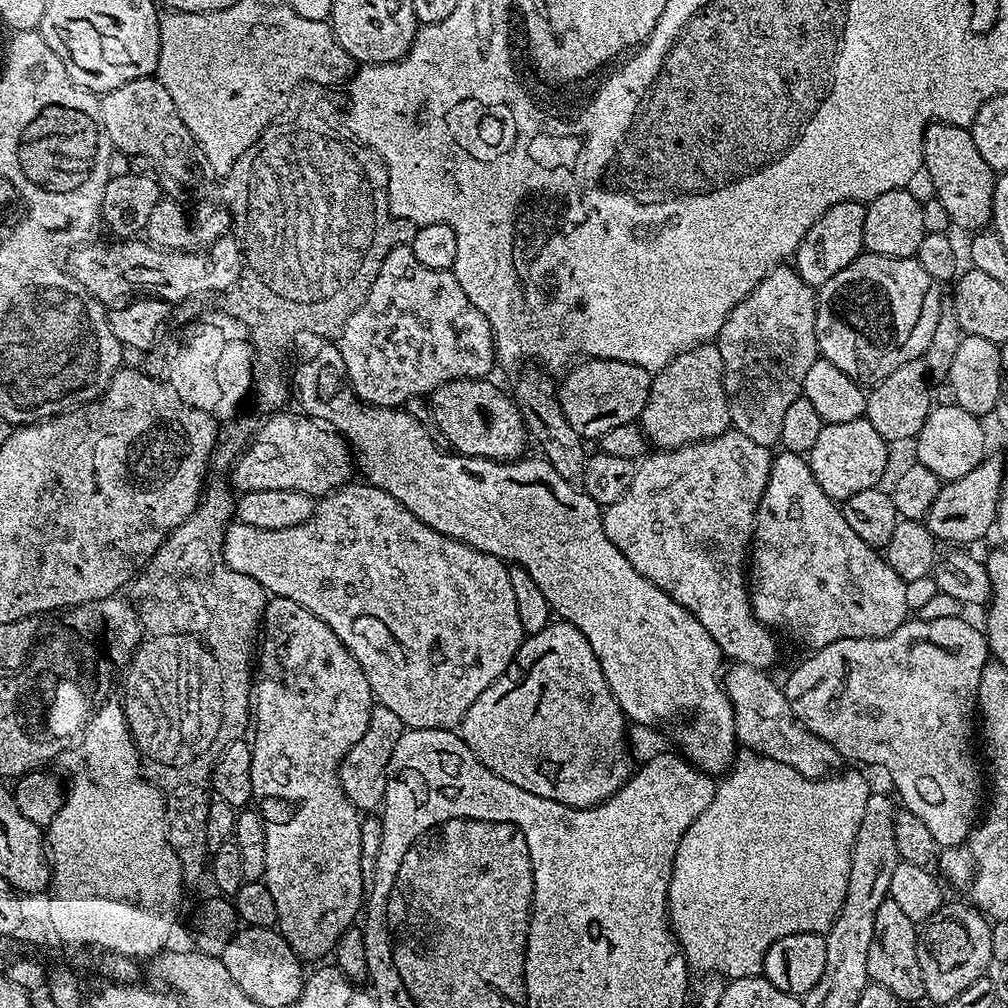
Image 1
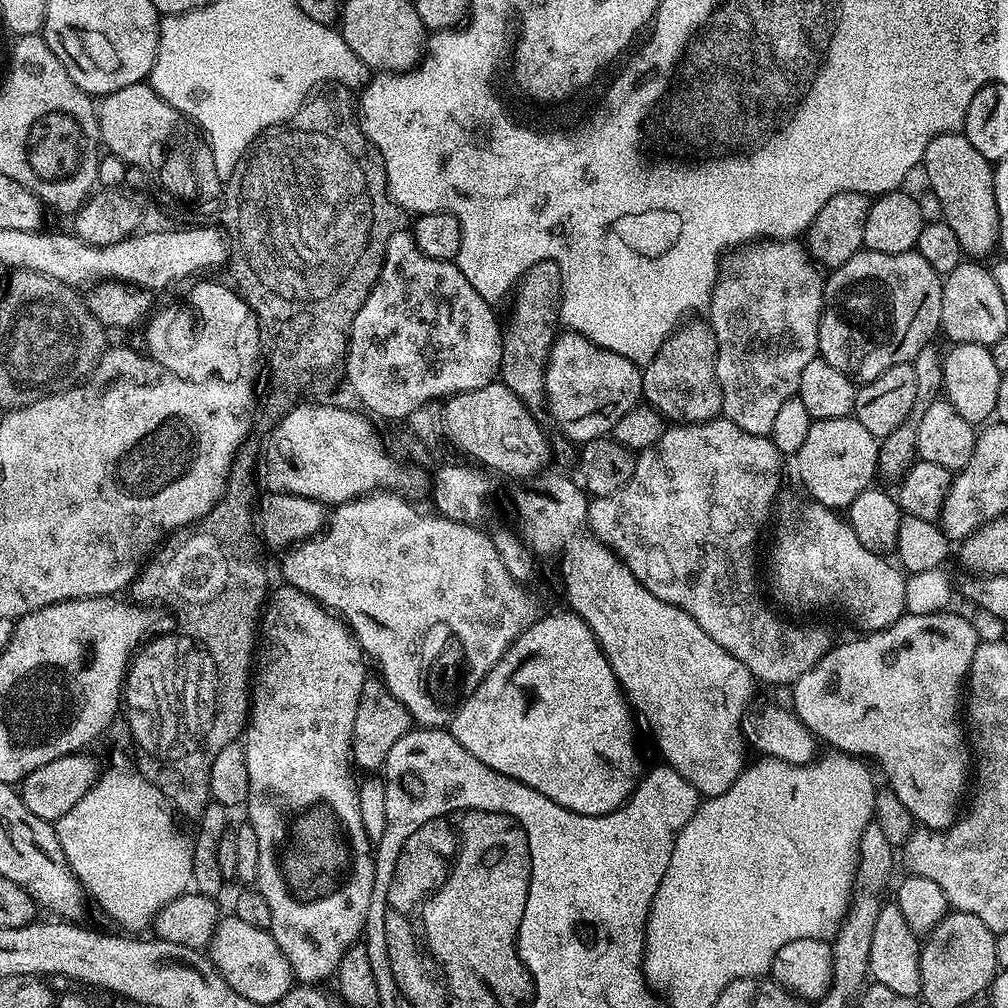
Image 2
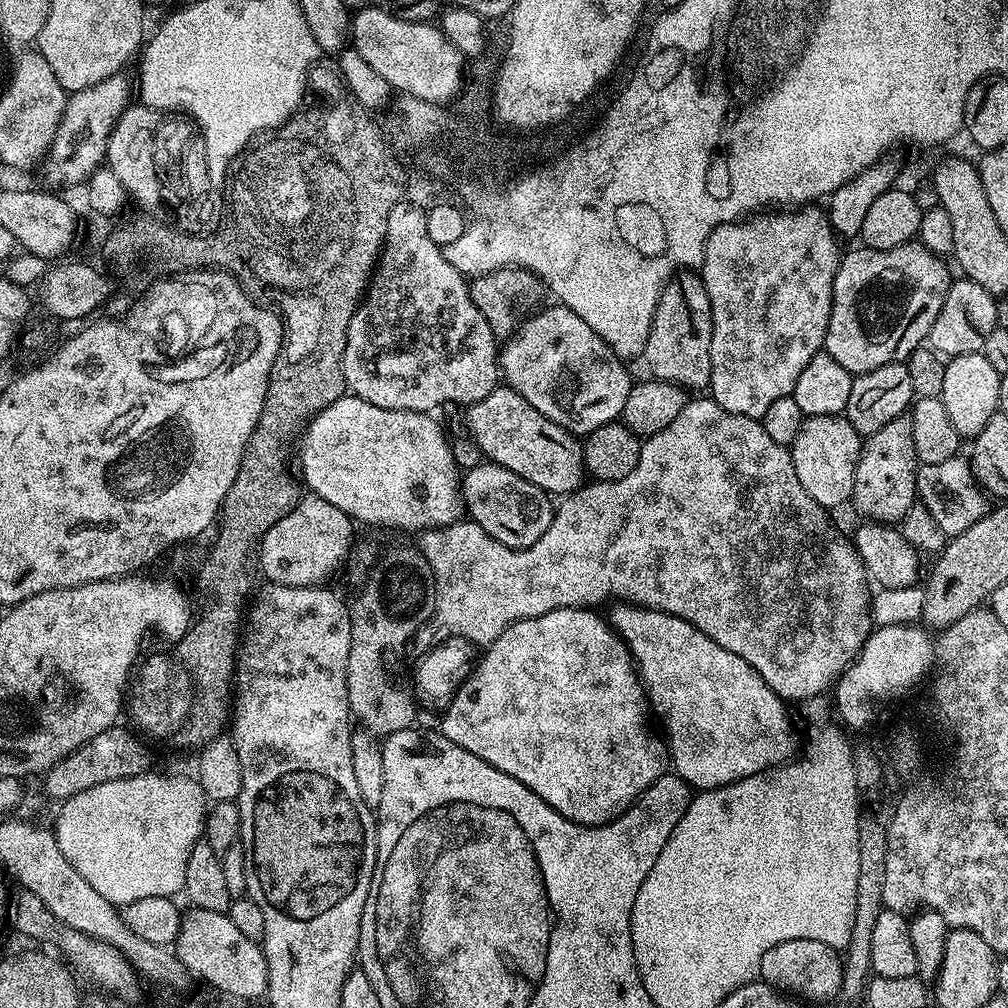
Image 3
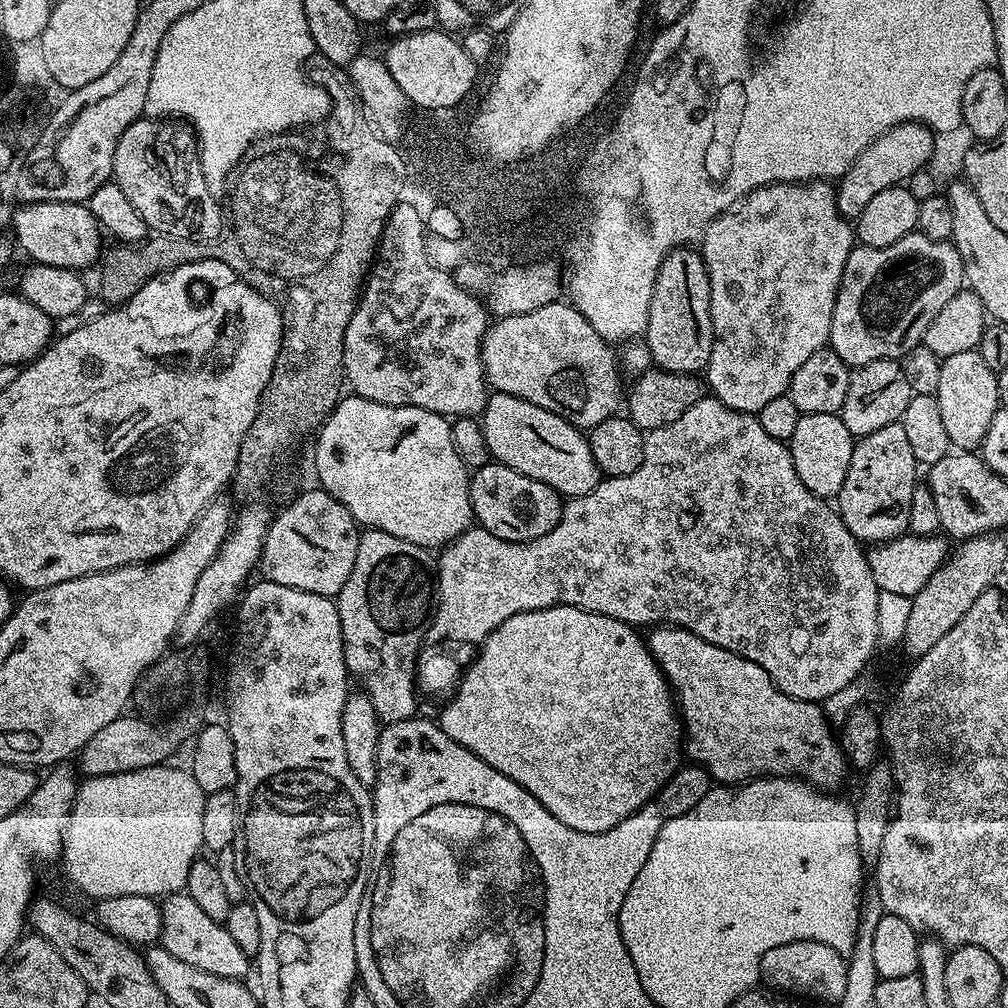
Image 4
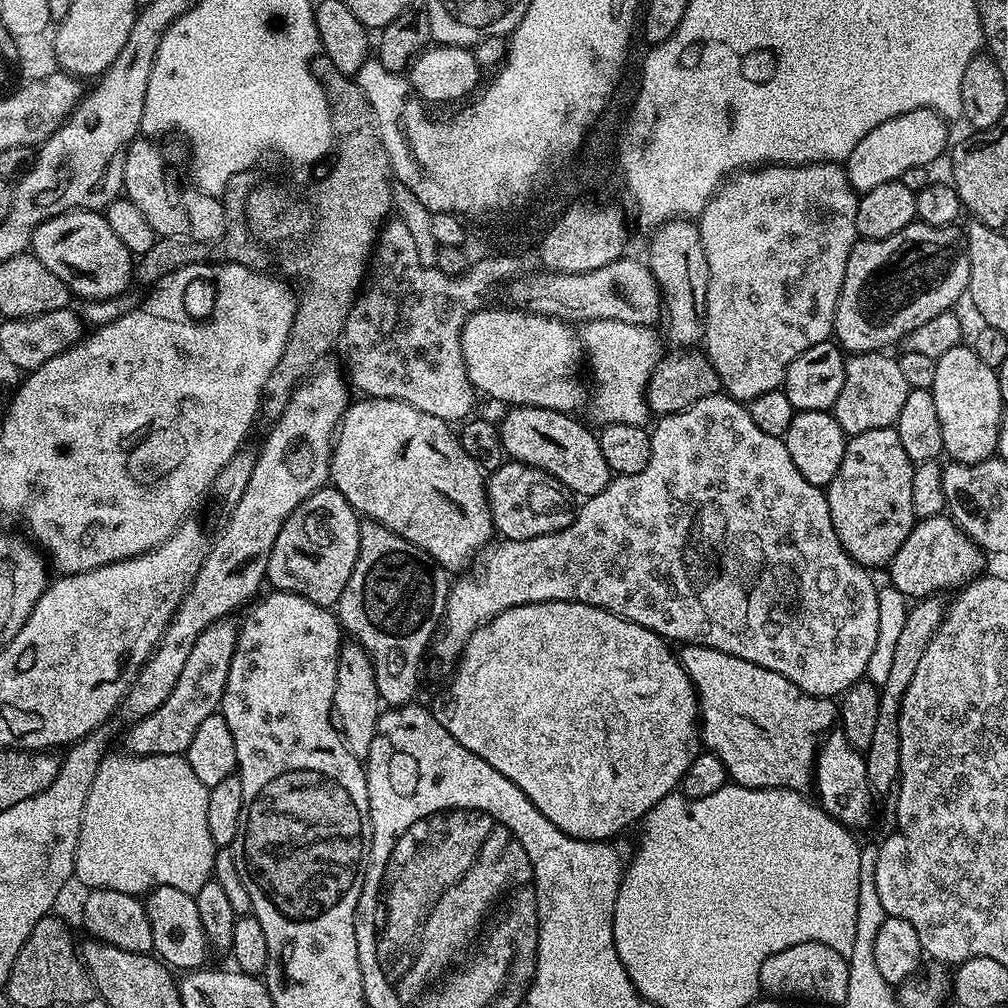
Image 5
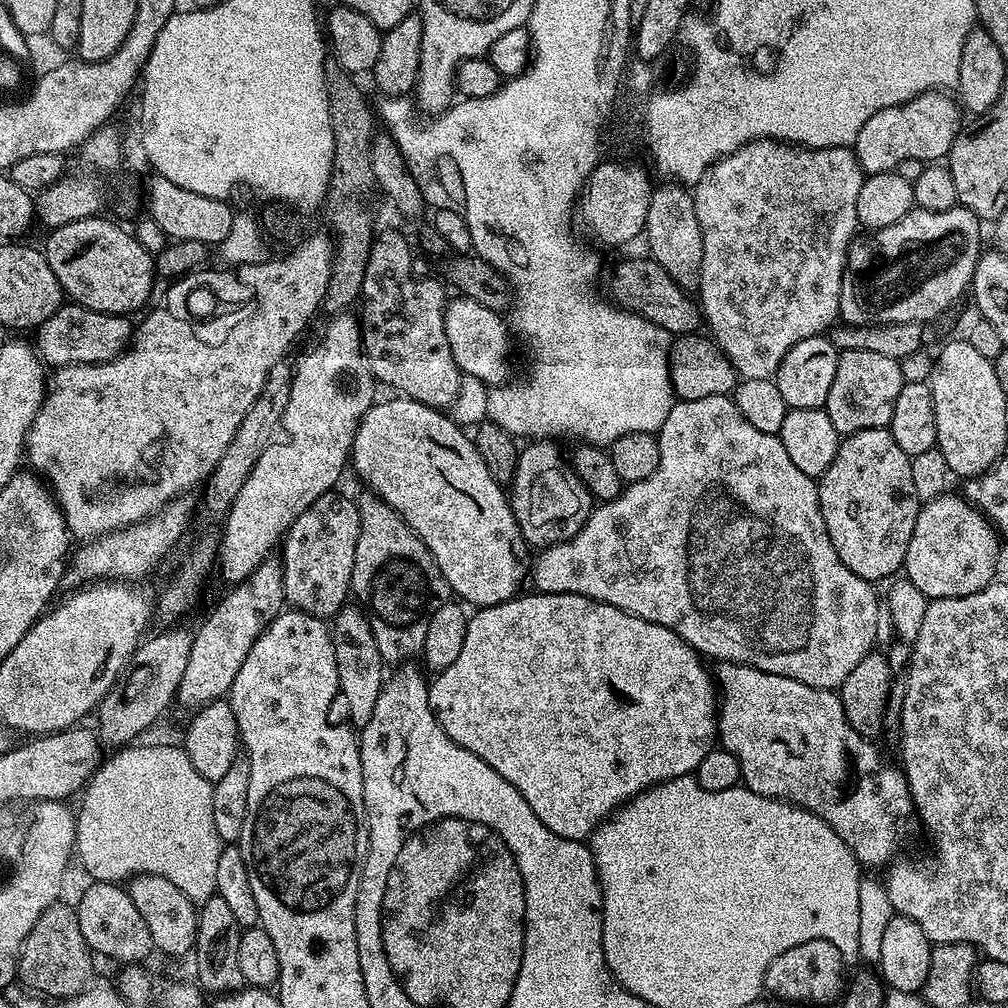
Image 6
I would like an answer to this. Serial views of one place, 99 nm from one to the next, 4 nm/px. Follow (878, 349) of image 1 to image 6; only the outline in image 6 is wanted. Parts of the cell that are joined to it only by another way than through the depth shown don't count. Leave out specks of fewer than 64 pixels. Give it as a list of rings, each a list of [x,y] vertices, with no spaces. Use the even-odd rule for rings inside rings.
[[[963,206],[941,212],[913,207],[906,218],[898,218],[894,226],[877,228],[869,235],[872,236],[869,240],[857,239],[849,244],[840,291],[839,319],[845,324],[924,324],[942,315],[963,292],[965,295],[969,291],[972,275],[982,255],[980,227],[980,217]]]

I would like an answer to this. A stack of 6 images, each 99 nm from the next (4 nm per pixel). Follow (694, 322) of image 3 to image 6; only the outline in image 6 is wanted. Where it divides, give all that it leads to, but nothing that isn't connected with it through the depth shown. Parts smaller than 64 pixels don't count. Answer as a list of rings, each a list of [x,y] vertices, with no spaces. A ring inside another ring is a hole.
[[[664,182],[652,194],[652,201],[646,214],[643,235],[648,236],[651,259],[660,263],[662,270],[678,282],[685,290],[696,290],[700,286],[702,270],[702,230],[698,226],[696,201],[687,187],[675,182]]]

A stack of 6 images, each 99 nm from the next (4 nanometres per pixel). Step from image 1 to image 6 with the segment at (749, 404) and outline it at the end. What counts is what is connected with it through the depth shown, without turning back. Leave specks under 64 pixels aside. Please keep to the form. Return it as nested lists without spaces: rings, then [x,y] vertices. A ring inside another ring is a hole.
[[[751,140],[746,146],[716,161],[694,185],[698,226],[702,230],[702,270],[698,303],[711,339],[715,340],[716,345],[723,350],[724,357],[732,363],[737,377],[746,380],[767,380],[775,377],[782,358],[786,358],[786,354],[794,345],[811,336],[827,333],[837,323],[840,315],[842,278],[848,262],[848,246],[853,243],[857,235],[855,232],[858,232],[858,190],[862,190],[865,175],[851,147],[802,148],[779,140]]]

